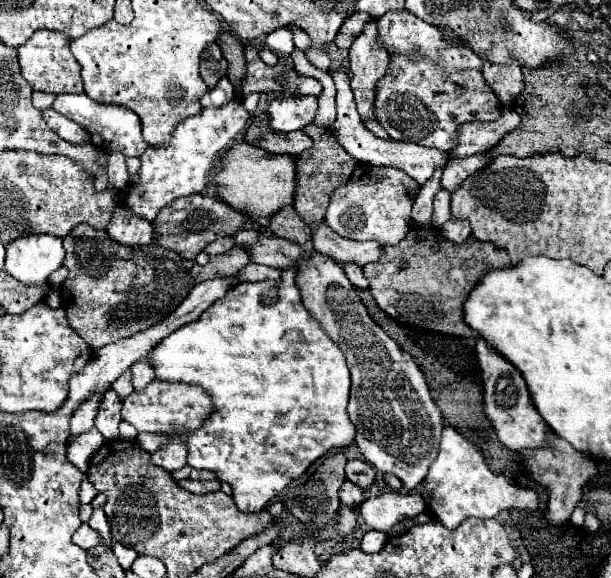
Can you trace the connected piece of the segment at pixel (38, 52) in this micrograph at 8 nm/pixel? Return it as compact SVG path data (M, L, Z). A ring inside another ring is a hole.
M37 30L17 52L23 78L33 86L33 90L51 92L51 94L67 94L67 92L83 92L79 62L73 58L69 50L71 40L55 30Z

